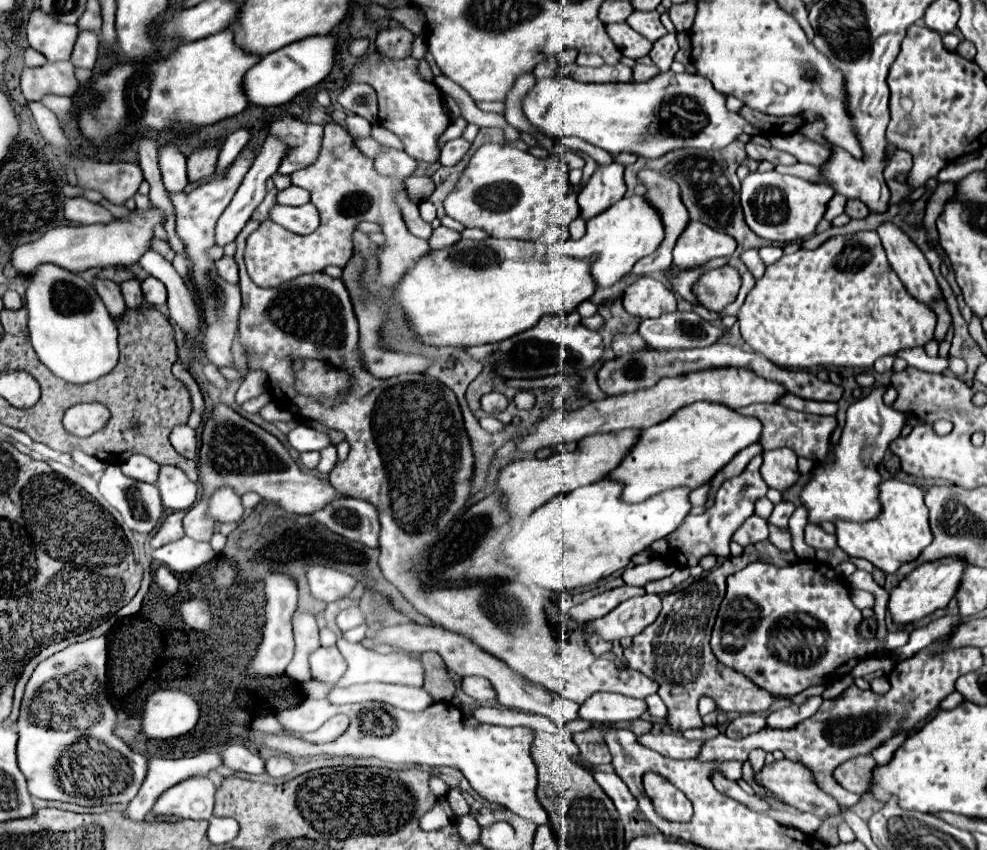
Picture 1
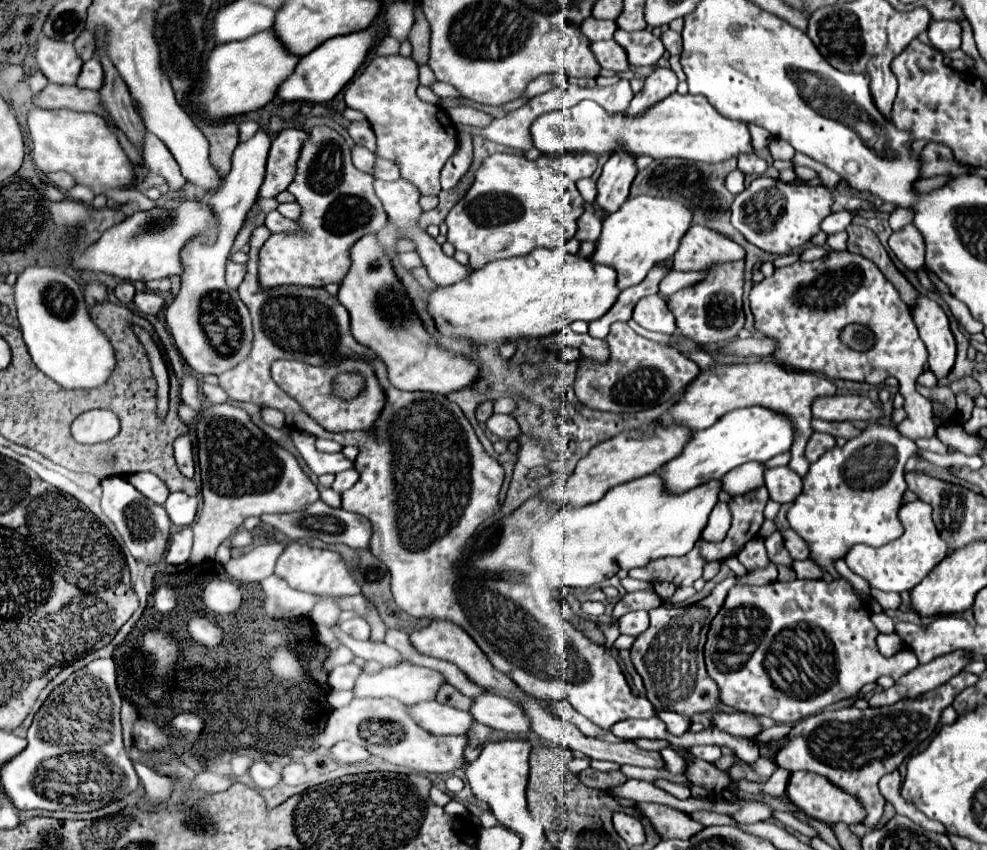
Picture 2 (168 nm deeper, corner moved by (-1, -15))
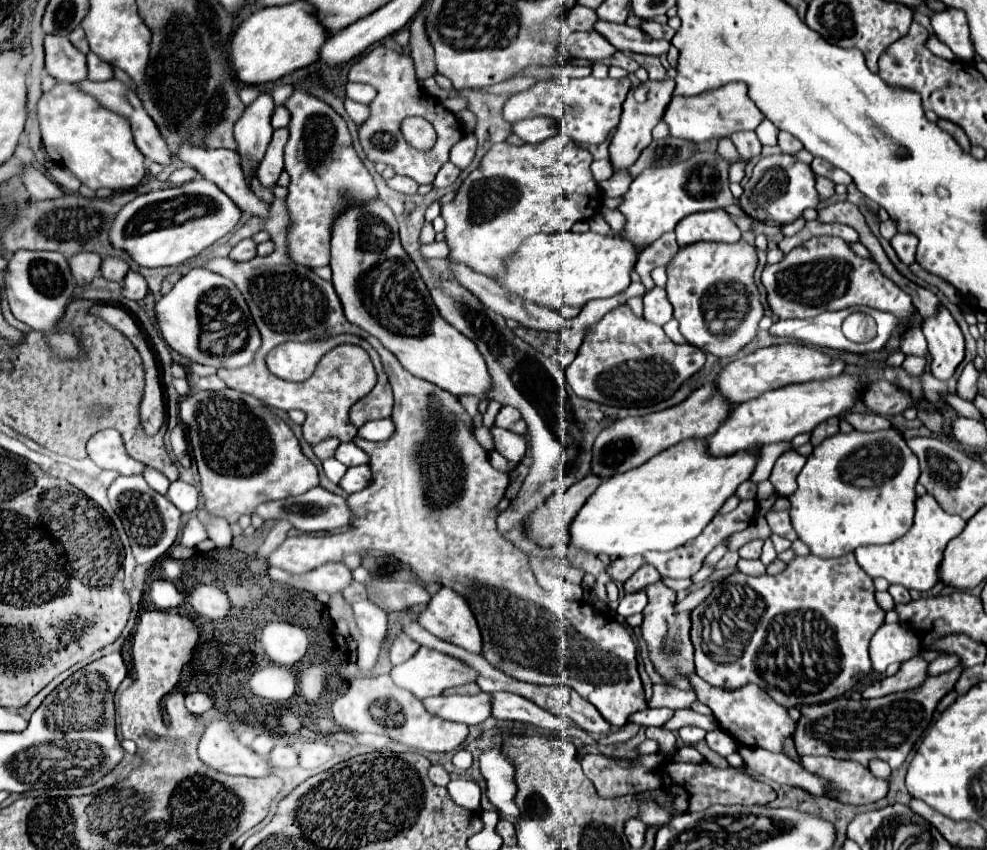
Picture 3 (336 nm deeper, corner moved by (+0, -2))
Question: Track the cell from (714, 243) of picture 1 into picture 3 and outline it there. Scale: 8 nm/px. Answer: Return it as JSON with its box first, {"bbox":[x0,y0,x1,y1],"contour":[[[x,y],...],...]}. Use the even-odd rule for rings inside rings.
{"bbox":[676,211,740,245],"contour":[[[704,211],[684,217],[676,225],[676,237],[678,245],[690,245],[696,241],[734,243],[740,239],[740,229],[726,211]]]}

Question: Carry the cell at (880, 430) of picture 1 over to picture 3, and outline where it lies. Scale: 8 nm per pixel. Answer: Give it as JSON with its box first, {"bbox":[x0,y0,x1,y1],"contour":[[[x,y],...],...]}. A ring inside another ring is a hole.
{"bbox":[790,429,920,559],"contour":[[[898,429],[876,433],[836,433],[810,453],[804,469],[798,475],[798,489],[790,497],[790,519],[798,537],[808,545],[810,553],[822,559],[842,557],[862,545],[886,545],[904,537],[914,523],[916,483],[920,467],[916,455],[904,441]]]}

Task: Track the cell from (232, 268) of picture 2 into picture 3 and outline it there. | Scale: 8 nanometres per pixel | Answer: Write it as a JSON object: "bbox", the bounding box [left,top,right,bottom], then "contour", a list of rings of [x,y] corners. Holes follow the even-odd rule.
{"bbox":[230,239,256,261],"contour":[[[242,239],[230,251],[230,259],[234,259],[234,261],[250,261],[252,257],[256,257],[256,243],[254,243],[254,239]]]}

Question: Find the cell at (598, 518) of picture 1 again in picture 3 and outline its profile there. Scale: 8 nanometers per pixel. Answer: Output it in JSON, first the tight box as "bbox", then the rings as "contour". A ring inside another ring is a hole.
{"bbox":[570,439,762,557],"contour":[[[684,439],[648,463],[606,479],[572,521],[570,543],[608,557],[672,551],[698,537],[738,485],[752,477],[760,449],[762,445],[728,457],[712,457],[706,439]]]}

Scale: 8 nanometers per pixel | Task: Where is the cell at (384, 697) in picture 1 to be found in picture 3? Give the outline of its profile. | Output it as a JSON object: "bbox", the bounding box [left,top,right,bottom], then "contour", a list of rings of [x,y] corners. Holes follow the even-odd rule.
{"bbox":[424,695,492,725],"contour":[[[438,695],[424,701],[426,709],[448,721],[460,721],[466,725],[478,725],[492,715],[492,695]]]}

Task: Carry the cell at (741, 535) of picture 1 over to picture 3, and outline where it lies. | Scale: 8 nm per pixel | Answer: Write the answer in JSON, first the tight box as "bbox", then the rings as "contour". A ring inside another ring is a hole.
{"bbox":[740,539,764,559],"contour":[[[754,539],[754,541],[746,543],[746,545],[740,549],[740,557],[742,557],[742,559],[760,559],[762,543],[764,543],[764,541],[760,541],[760,539]]]}

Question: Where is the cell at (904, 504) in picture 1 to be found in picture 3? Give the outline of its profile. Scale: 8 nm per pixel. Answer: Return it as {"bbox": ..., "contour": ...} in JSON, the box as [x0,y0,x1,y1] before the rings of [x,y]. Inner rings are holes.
{"bbox":[856,495,966,591],"contour":[[[922,495],[916,499],[916,515],[914,525],[904,535],[904,539],[898,539],[890,545],[880,547],[860,547],[856,549],[856,561],[858,565],[870,575],[870,577],[884,577],[888,583],[904,585],[906,589],[916,591],[930,591],[936,583],[940,583],[938,567],[942,563],[942,553],[950,539],[960,535],[966,527],[966,521],[960,515],[946,513],[938,501],[932,495]]]}

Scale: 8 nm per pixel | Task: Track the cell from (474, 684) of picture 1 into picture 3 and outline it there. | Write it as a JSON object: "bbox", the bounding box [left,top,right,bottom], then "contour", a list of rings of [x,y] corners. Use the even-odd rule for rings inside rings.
{"bbox":[492,693,576,731],"contour":[[[494,693],[494,707],[492,715],[496,719],[506,719],[506,721],[522,721],[530,723],[540,729],[550,729],[550,731],[568,731],[570,727],[576,727],[574,721],[566,717],[556,717],[550,711],[538,707],[536,703],[516,697],[514,693]]]}

